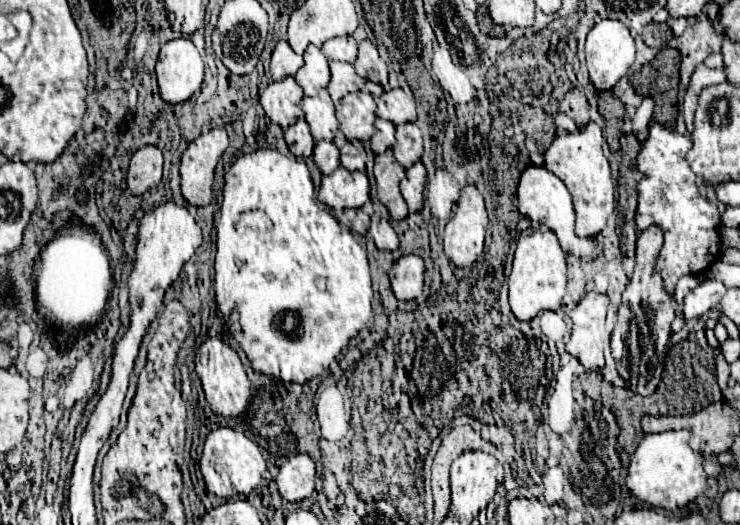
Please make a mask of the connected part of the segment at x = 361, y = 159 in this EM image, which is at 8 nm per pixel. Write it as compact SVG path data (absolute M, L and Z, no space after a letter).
M346 142L342 148L340 148L340 162L346 170L350 172L354 171L365 171L367 156L363 147L357 147L352 142Z

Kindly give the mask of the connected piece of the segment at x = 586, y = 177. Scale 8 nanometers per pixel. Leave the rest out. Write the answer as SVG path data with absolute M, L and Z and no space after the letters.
M590 105L590 121L578 128L578 132L558 134L544 152L544 168L556 174L572 194L576 210L576 234L578 236L596 236L604 230L608 216L614 212L614 182L610 176L610 166L602 154L602 128L605 119L597 107Z

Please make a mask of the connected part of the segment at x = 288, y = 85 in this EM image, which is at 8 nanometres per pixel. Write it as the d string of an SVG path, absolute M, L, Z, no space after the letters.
M288 76L282 82L270 82L260 96L260 104L272 124L278 124L282 126L282 130L286 130L300 118L302 96L302 88L292 76Z

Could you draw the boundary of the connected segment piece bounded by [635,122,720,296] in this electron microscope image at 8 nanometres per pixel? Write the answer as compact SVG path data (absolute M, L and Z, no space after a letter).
M652 122L648 140L644 142L636 168L642 174L637 184L638 205L635 223L638 230L658 226L664 232L664 248L656 262L656 272L662 276L664 290L674 296L680 276L702 276L720 258L720 212L716 204L700 196L696 174L686 162L692 140L666 130L662 124Z

